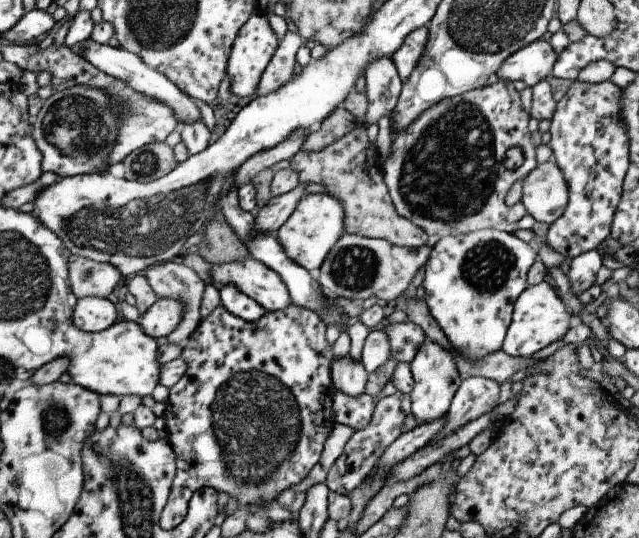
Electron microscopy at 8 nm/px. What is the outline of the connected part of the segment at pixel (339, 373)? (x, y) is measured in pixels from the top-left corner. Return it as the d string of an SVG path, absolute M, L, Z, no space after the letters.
M349 354L333 357L331 379L336 390L353 397L358 396L364 393L368 375L361 361L354 360Z

